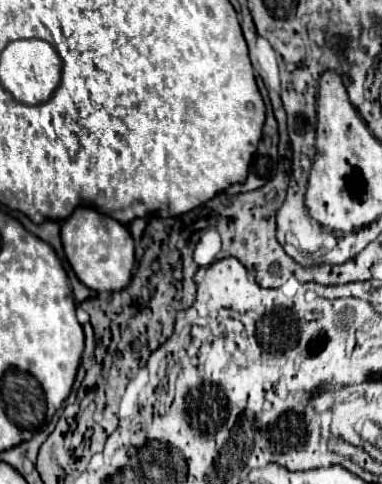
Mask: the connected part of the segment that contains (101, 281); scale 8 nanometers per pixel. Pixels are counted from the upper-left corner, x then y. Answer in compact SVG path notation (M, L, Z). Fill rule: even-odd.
M76 208L62 224L62 244L66 258L80 278L94 292L122 290L130 282L130 272L136 262L134 240L124 224L96 212L94 208Z

